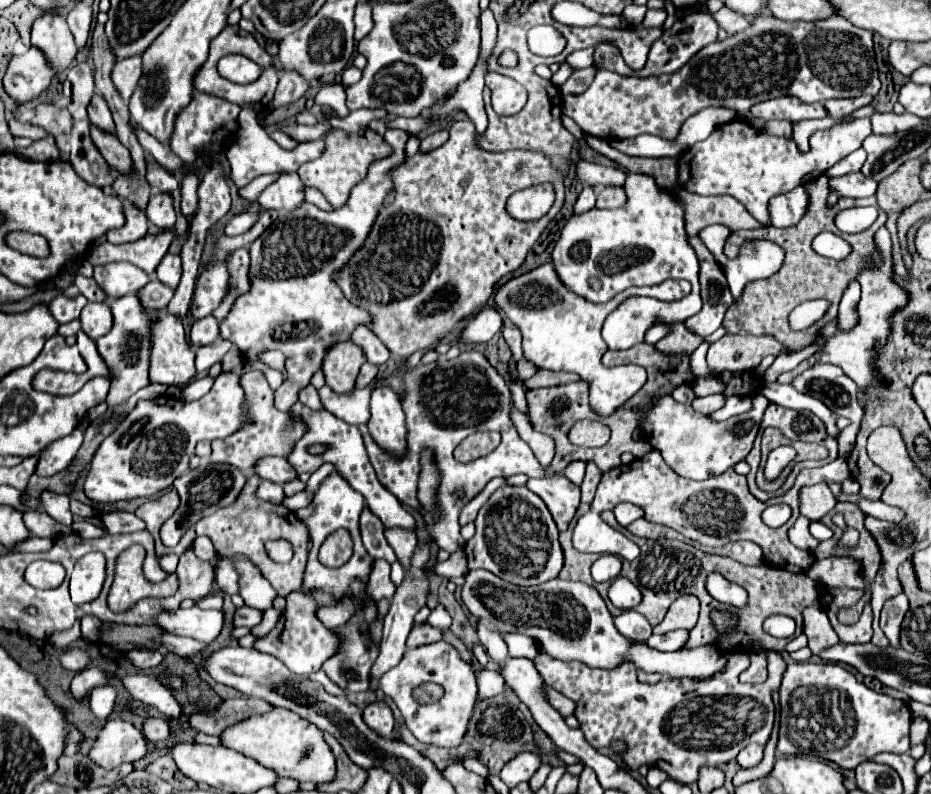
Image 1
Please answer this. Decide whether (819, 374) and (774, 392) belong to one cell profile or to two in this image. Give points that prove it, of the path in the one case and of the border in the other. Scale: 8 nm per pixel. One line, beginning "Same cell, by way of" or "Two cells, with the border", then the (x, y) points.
Two cells, with the border (792, 384), (796, 391), (808, 394), (823, 402), (829, 410), (832, 410), (836, 418)

